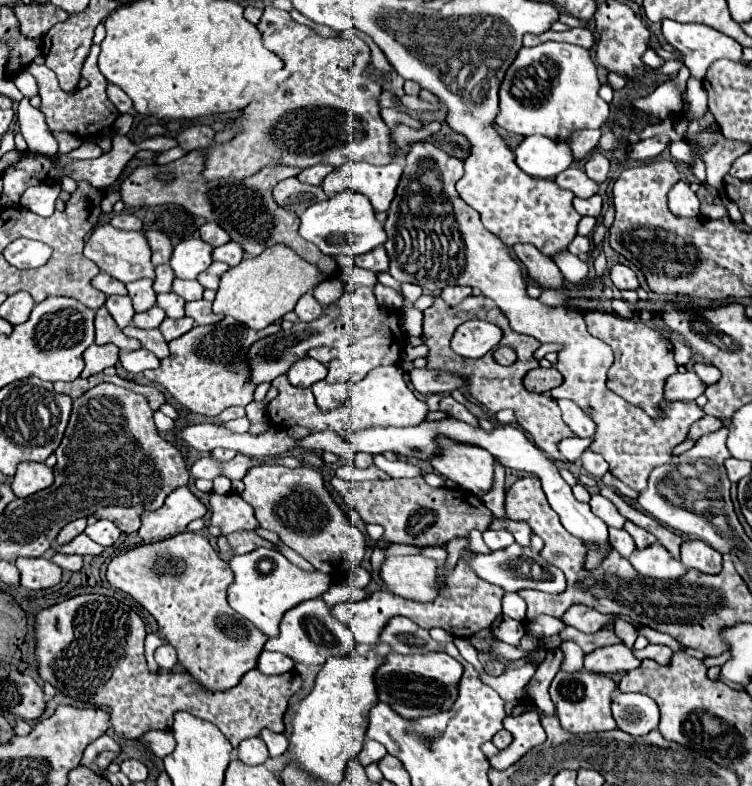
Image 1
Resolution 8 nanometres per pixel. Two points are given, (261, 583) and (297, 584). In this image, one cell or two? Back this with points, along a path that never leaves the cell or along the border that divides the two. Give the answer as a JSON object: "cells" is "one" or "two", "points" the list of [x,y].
{"cells":"one","points":[[275,586]]}

